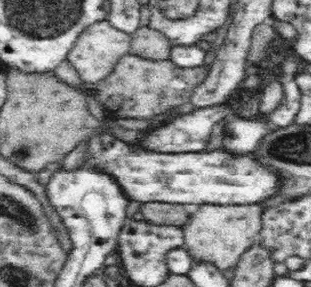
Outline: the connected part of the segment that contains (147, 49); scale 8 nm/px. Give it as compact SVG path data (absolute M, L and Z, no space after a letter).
M147 25L135 30L131 37L130 53L152 59L170 58L174 44L163 32Z

